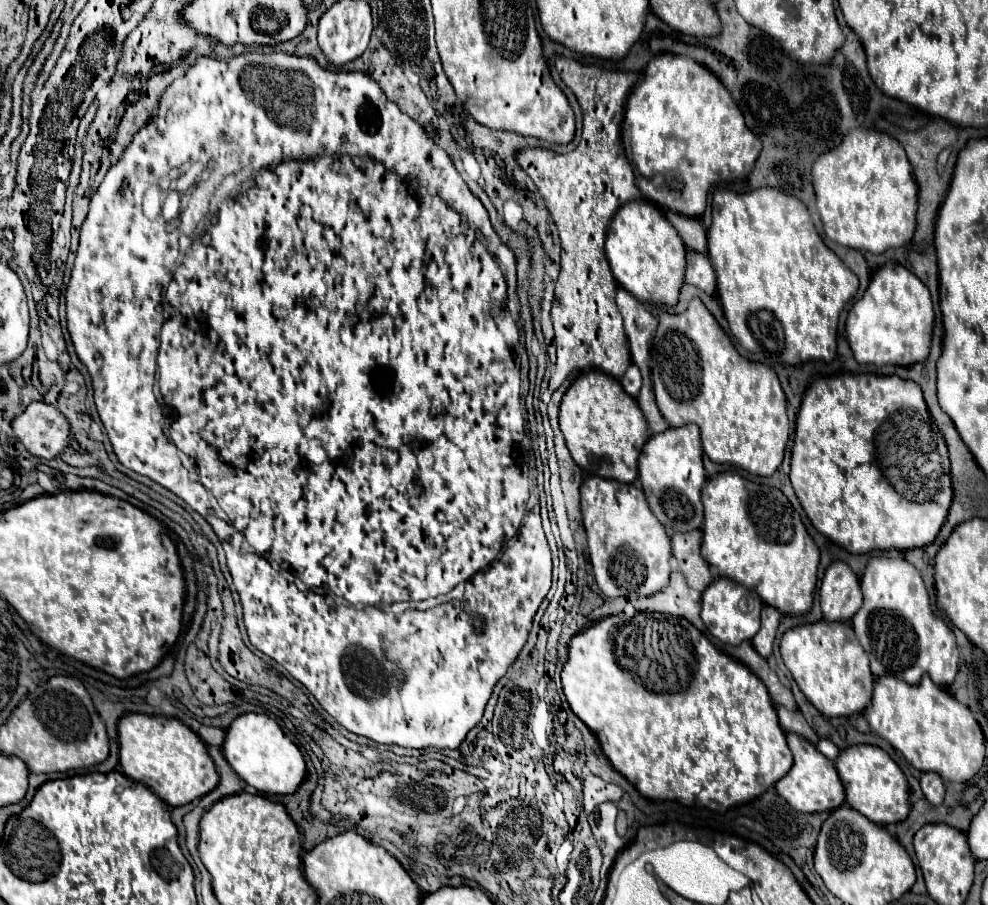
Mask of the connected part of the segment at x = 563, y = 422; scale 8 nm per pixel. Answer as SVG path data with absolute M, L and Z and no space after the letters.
M586 372L566 390L560 404L560 430L574 462L586 472L632 484L638 476L638 456L648 438L648 426L636 400L624 394L614 376Z

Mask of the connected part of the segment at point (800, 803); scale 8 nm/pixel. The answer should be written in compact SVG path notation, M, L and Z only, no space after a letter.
M786 734L788 746L794 754L794 766L790 772L776 782L776 792L798 812L804 814L816 814L824 810L836 810L844 802L844 786L838 776L838 770L832 760L828 760L824 754L816 750L812 742L798 734Z

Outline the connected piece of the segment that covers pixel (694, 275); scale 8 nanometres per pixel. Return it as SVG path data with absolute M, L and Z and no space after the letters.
M688 250L686 260L688 260L686 282L700 288L702 292L714 296L716 294L716 272L714 272L710 258L696 250Z

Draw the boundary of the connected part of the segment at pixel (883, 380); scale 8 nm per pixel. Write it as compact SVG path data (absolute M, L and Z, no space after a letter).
M846 372L833 376L818 376L812 378L796 418L796 438L792 448L792 470L790 470L790 482L794 486L794 492L806 510L812 526L828 536L838 546L846 548L852 554L866 554L872 550L912 550L912 548L924 548L928 546L940 532L942 524L946 522L950 504L952 504L952 482L950 482L950 460L948 460L948 448L944 442L944 436L940 434L934 418L930 416L926 402L922 398L920 386L916 386L912 380L904 380L896 374L892 376L876 376L876 374L851 374Z

